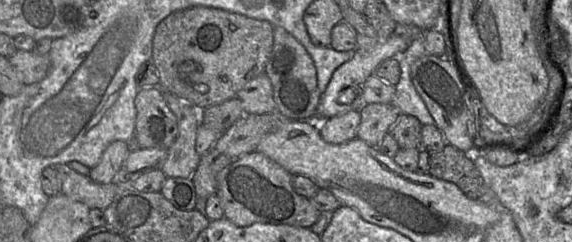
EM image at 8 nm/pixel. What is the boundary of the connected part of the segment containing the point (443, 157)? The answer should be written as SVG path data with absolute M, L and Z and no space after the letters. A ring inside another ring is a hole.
M447 143L441 151L430 153L429 174L456 184L472 200L480 199L486 191L472 154L464 153Z

